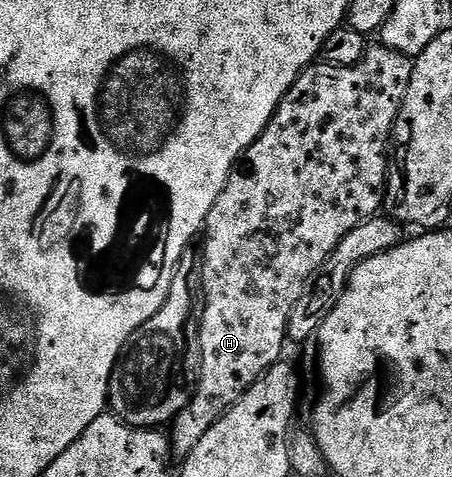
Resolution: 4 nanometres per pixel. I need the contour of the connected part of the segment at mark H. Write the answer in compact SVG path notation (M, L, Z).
M382 44L368 45L367 51L361 56L361 60L357 60L357 64L352 66L334 66L322 60L316 61L301 72L301 76L293 84L293 88L289 88L289 92L281 100L281 104L275 109L275 115L269 120L269 124L261 132L258 140L251 145L250 148L243 152L242 158L236 162L235 167L231 169L229 180L225 184L225 188L221 192L221 196L217 196L217 204L213 204L213 208L209 212L206 223L201 231L201 239L203 238L203 246L201 245L201 274L203 270L203 294L201 290L201 309L197 314L197 334L199 330L199 338L197 337L197 345L199 347L199 369L197 371L197 385L194 394L192 394L189 404L185 404L185 408L181 408L179 415L173 419L169 426L169 441L174 457L182 460L189 456L189 452L193 452L193 448L197 448L197 443L201 441L201 436L205 436L205 432L209 432L209 428L213 428L213 424L217 424L217 420L221 420L221 416L225 416L227 410L233 408L233 404L237 404L237 400L241 400L241 396L245 396L245 392L249 392L249 388L253 388L253 384L257 384L271 369L284 357L283 345L288 345L287 325L289 324L289 316L293 312L293 308L299 306L300 300L307 295L307 287L311 285L311 279L325 264L325 260L329 260L329 256L333 252L333 248L337 248L337 244L341 244L341 240L345 236L349 236L349 232L353 232L353 228L357 228L357 224L361 224L365 220L376 217L383 210L383 195L387 193L387 164L389 161L389 139L392 137L395 121L399 115L401 104L405 100L405 92L409 92L409 80L413 74L414 61L412 55L402 54L393 48Z

